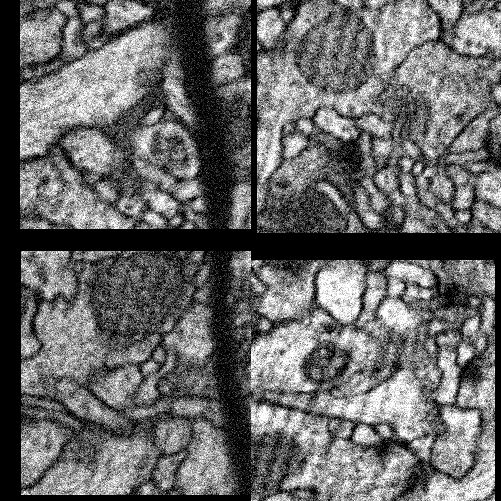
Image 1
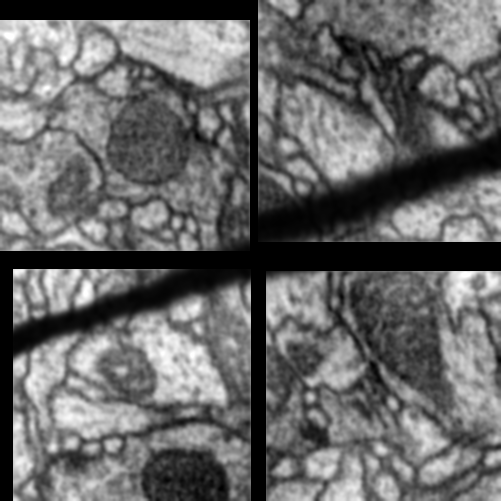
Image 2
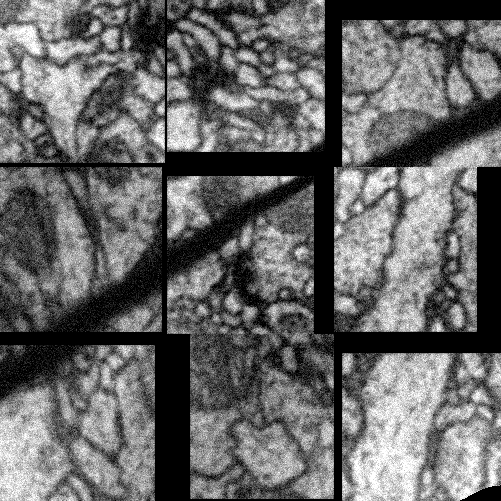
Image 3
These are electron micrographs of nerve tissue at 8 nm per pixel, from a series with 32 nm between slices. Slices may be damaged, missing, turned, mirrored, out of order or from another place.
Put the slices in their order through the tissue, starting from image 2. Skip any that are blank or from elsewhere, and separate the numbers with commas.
2, 1, 3

